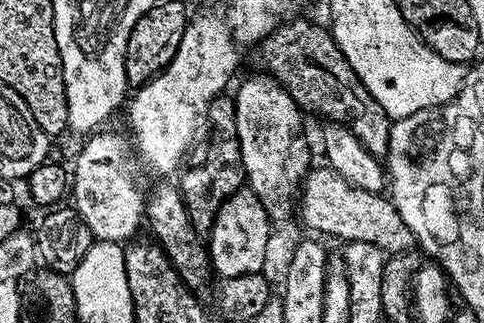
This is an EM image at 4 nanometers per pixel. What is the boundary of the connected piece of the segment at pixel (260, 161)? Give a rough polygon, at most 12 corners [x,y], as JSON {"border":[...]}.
{"border":[[268,74],[232,97],[248,191],[274,225],[311,167],[302,109]]}

